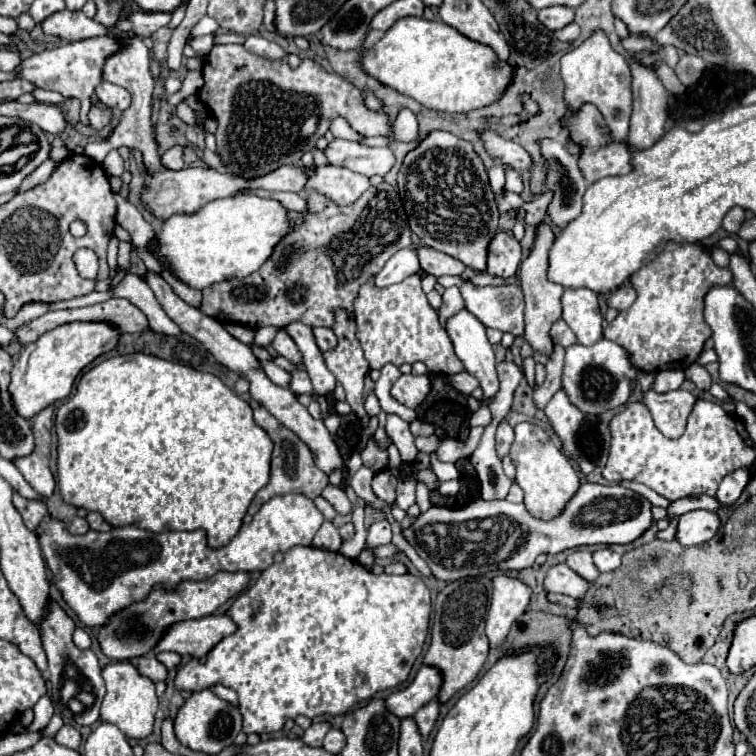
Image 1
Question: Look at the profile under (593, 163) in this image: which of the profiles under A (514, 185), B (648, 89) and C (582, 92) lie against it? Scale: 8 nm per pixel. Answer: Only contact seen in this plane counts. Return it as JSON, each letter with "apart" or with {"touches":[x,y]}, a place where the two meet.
{"A":"apart","B":{"touches":[628,144]},"C":{"touches":[603,119]}}

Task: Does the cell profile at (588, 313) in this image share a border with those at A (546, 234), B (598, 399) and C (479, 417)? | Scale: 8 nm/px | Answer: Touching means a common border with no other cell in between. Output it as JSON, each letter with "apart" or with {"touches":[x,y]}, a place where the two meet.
{"A":{"touches":[561,303]},"B":{"touches":[589,345]},"C":"apart"}

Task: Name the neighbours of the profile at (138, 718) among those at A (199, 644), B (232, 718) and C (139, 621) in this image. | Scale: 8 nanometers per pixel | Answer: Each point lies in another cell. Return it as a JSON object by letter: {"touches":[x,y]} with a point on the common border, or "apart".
{"A":"apart","B":"apart","C":{"touches":[122,659]}}

